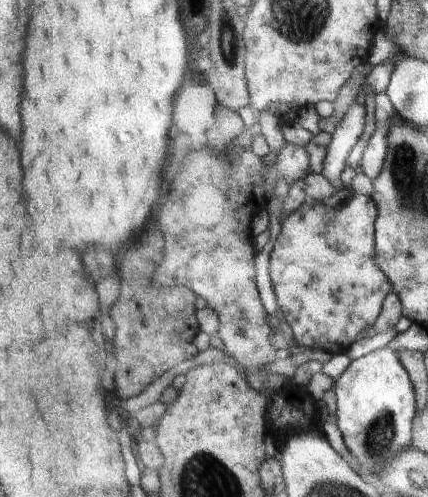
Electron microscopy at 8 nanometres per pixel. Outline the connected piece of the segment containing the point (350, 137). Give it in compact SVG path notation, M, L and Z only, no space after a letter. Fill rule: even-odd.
M352 103L344 119L333 135L333 141L328 146L328 153L324 159L322 173L330 179L335 190L346 188L342 173L346 169L348 157L352 149L358 145L366 131L368 111L362 103Z

